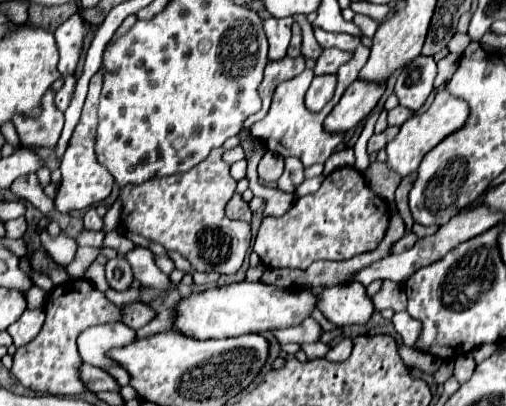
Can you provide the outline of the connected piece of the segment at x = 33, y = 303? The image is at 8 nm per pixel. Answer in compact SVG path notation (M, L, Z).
M33 286L30 290L25 293L28 309L35 309L45 304L48 298L48 294L43 291L40 287Z

